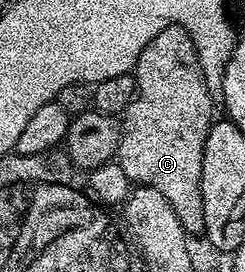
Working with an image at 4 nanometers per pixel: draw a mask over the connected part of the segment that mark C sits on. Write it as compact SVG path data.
M178 25L159 31L159 35L155 35L155 39L147 43L147 47L143 47L137 60L135 76L137 93L123 114L121 142L117 148L115 161L123 167L127 179L134 186L155 187L155 191L161 192L166 197L167 203L171 203L171 211L175 211L179 223L183 223L186 234L204 234L205 220L203 219L203 191L201 190L203 143L207 143L209 128L213 126L215 120L214 94L203 75L199 55L187 31Z

